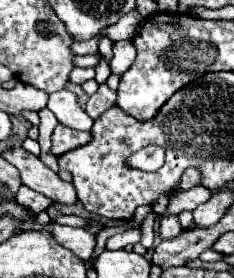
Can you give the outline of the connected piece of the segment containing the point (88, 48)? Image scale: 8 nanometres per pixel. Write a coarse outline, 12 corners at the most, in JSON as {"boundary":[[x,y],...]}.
{"boundary":[[99,34],[85,44],[71,44],[73,54],[93,54],[97,52]]}

